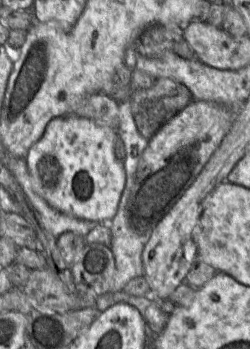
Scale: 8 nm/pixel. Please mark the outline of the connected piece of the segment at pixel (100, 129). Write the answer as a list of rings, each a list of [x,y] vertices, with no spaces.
[[[74,114],[52,118],[47,123],[42,137],[29,148],[25,157],[33,189],[49,205],[63,213],[109,225],[109,221],[117,212],[125,184],[123,163],[114,152],[117,137],[115,129],[88,118]]]

